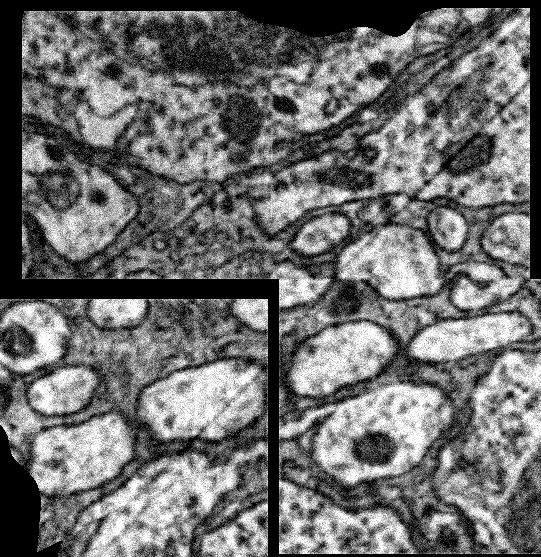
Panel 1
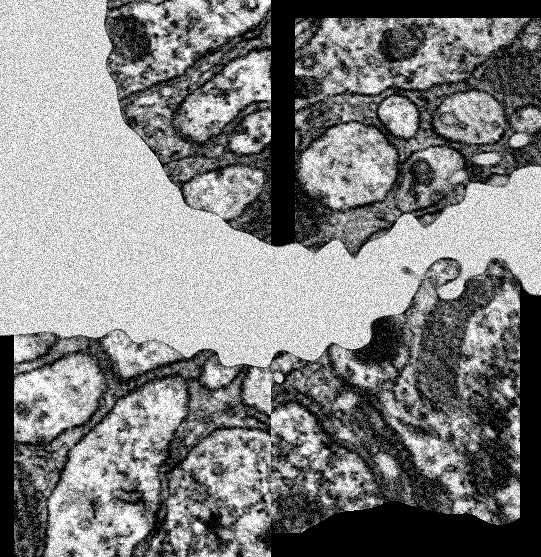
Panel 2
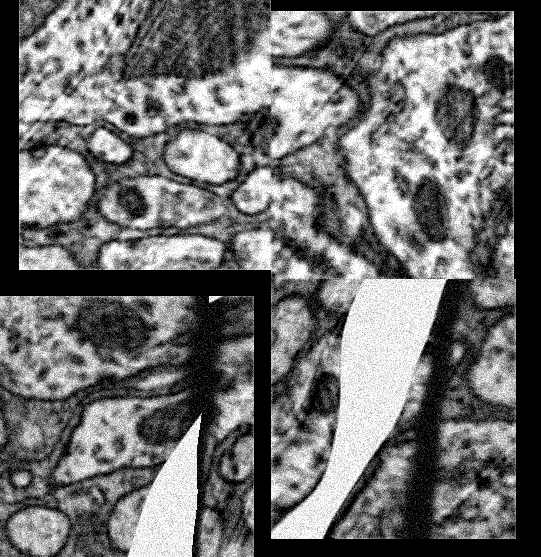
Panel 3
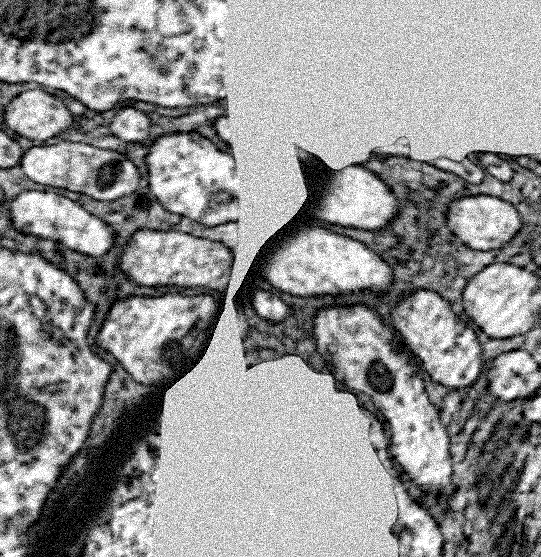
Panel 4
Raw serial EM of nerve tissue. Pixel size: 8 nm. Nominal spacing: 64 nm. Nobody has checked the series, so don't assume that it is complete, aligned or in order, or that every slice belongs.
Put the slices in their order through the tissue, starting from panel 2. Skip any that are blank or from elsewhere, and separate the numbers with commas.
2, 1, 3, 4

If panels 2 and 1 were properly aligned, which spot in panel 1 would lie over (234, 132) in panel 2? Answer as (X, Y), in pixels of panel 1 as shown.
(293, 231)

